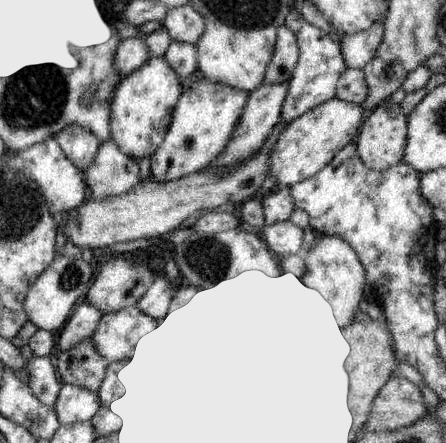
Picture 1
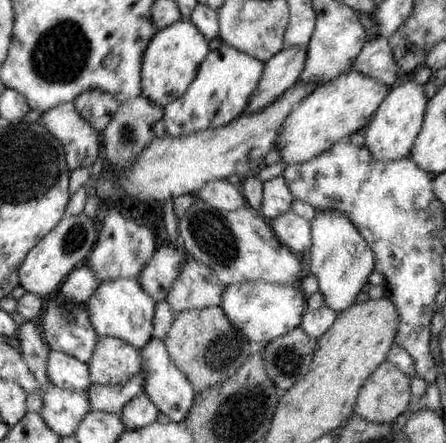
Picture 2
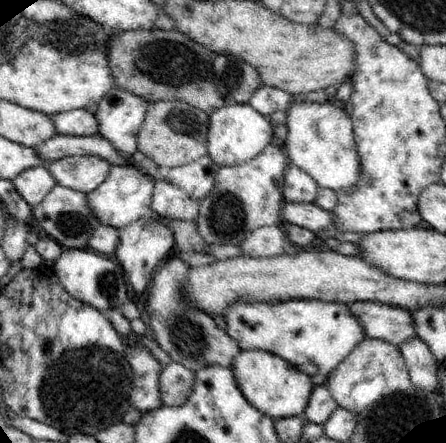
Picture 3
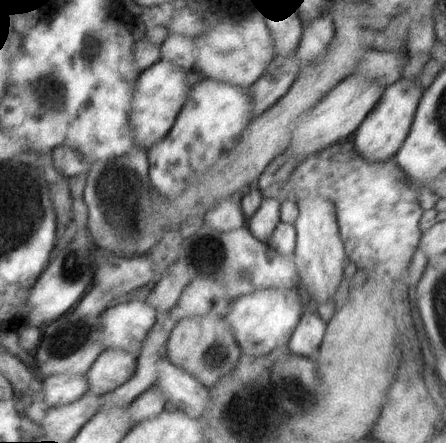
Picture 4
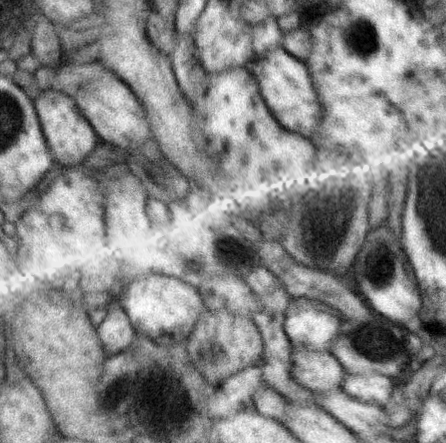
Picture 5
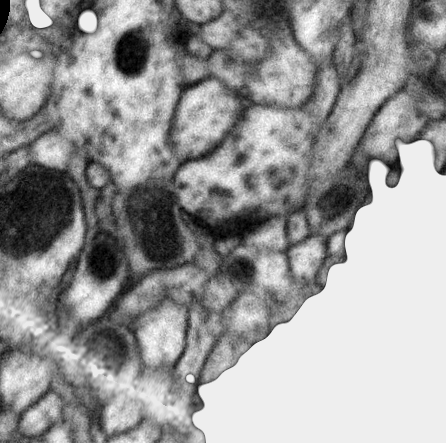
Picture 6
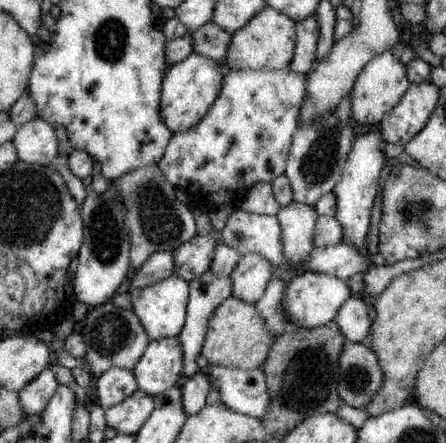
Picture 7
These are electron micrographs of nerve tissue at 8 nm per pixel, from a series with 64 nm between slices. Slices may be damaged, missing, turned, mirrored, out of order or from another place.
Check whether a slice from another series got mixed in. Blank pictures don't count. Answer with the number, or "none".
none

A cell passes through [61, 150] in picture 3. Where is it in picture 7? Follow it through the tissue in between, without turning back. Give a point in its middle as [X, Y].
[207, 292]

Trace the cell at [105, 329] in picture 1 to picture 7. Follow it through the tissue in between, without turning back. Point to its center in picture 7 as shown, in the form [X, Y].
[162, 308]

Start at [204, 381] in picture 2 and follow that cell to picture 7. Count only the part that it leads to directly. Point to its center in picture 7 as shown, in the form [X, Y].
[237, 338]

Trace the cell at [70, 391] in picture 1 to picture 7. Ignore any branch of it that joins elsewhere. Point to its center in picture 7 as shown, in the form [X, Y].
[115, 385]

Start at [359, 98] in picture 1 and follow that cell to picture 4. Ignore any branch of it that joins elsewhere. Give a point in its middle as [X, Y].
[376, 63]

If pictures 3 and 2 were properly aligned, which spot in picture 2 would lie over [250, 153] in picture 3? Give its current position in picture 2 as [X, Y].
[274, 282]

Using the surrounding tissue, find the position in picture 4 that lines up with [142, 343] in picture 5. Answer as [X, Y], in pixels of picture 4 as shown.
[281, 351]

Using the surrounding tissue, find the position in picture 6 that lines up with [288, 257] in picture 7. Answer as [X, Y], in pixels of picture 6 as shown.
[293, 295]

